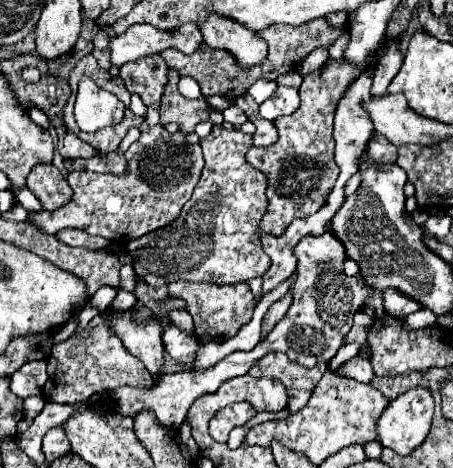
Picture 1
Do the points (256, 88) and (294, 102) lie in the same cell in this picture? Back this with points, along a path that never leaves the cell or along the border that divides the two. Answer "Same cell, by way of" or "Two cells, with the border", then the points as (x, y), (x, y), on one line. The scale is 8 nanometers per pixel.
Two cells, with the border (259, 105), (262, 104), (264, 100), (267, 100), (276, 91), (276, 88), (279, 85)

